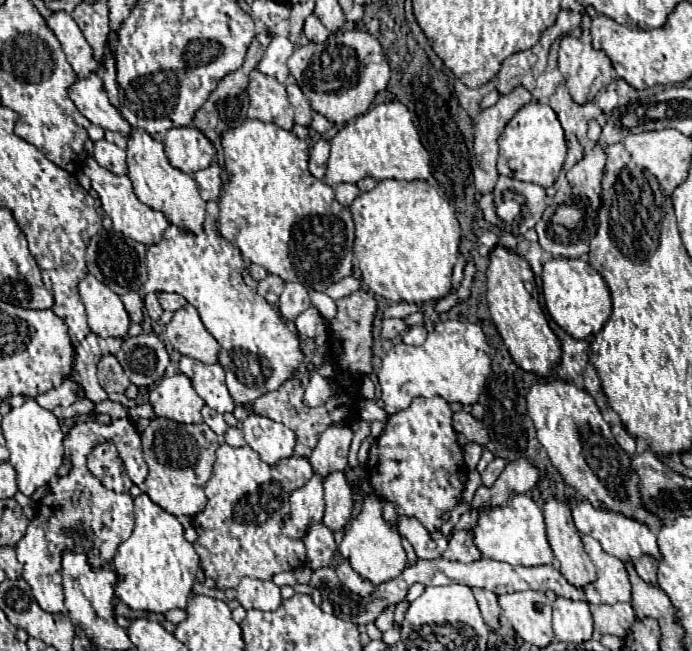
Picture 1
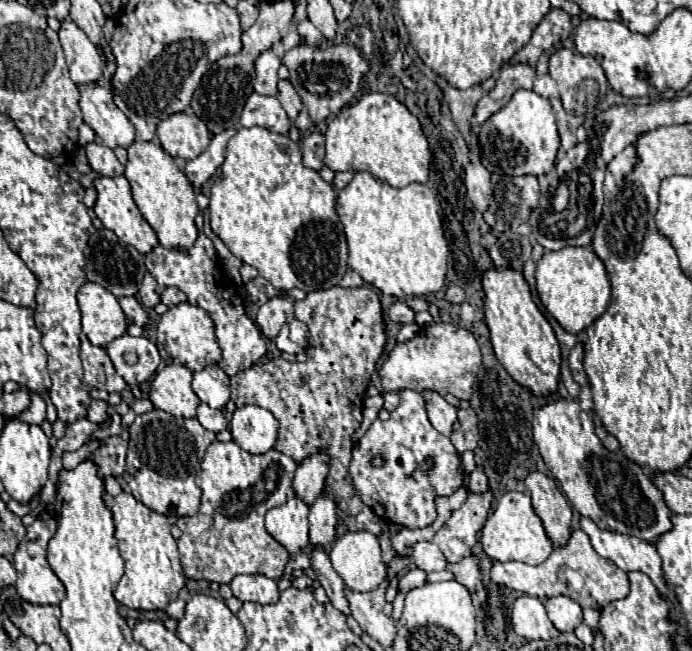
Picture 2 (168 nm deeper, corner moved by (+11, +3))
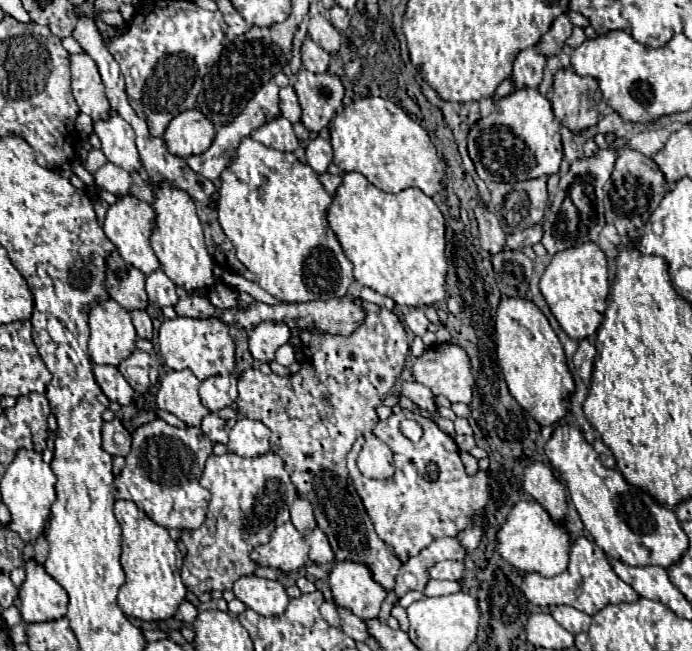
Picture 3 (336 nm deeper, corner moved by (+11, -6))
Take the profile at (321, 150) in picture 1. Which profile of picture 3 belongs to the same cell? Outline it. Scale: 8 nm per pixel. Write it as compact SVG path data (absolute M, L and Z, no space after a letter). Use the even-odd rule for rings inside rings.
M314 138L306 146L306 160L316 174L324 174L332 162L332 146L324 138Z

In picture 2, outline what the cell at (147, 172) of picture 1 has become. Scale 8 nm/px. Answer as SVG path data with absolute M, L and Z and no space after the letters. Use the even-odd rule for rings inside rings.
M134 141L128 149L128 163L124 175L132 185L132 195L142 217L156 231L160 245L168 249L188 251L198 237L198 229L194 223L198 215L198 205L192 183L178 169L174 159L156 143Z

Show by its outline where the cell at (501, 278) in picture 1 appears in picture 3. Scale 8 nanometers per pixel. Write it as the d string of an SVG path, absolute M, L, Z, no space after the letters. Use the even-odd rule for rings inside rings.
M506 296L500 300L496 310L496 352L498 352L498 364L502 368L508 390L536 422L540 422L542 426L550 426L566 414L568 396L574 392L574 380L568 372L564 350L562 350L562 344L558 342L558 336L554 334L546 316L538 310L538 306L532 300L520 298L520 296Z

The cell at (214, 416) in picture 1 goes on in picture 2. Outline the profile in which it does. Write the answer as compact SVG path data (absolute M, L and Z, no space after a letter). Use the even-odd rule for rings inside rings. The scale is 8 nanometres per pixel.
M200 403L196 417L198 417L198 421L200 421L208 431L214 431L214 433L224 431L224 429L228 427L228 421L226 421L224 413L222 413L220 409L208 407L206 403Z

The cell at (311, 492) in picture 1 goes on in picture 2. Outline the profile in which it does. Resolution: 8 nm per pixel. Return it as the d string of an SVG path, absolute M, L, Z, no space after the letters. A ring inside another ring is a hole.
M290 497L284 505L270 509L266 531L292 555L308 549L308 505L298 497Z

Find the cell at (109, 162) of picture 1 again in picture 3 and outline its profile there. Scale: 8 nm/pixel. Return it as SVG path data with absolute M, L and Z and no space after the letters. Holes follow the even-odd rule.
M112 162L102 164L102 166L98 168L98 172L94 174L94 180L96 180L96 184L98 184L100 188L108 190L108 192L114 194L114 196L124 196L124 192L128 192L130 186L132 186L130 174L128 174L124 168L114 166Z

